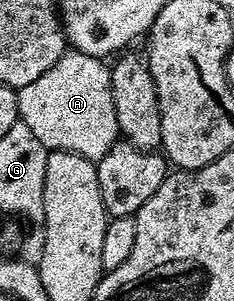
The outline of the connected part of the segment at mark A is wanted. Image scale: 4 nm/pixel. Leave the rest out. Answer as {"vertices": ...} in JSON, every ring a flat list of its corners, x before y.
{"vertices":[[69,49,38,80,16,90,19,121,34,132,34,136,47,148,74,148,91,160,99,160,110,152,118,140,118,116,114,116,112,71,102,58,79,54]]}

